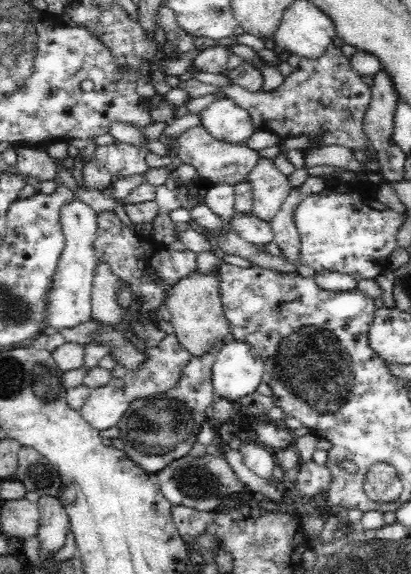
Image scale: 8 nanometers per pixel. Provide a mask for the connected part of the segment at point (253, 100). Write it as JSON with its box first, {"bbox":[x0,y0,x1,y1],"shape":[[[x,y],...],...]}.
{"bbox":[178,44,371,150],"shape":[[[332,44],[319,58],[305,58],[293,53],[286,62],[291,65],[292,72],[273,92],[265,92],[263,89],[251,92],[236,84],[217,88],[192,78],[180,80],[178,87],[187,92],[186,105],[198,96],[217,92],[225,94],[227,99],[249,112],[255,130],[271,131],[283,140],[323,130],[321,135],[327,146],[337,144],[353,150],[365,150],[369,141],[363,132],[363,117],[371,100],[371,89],[355,73],[350,58],[345,57],[342,50]]]}

